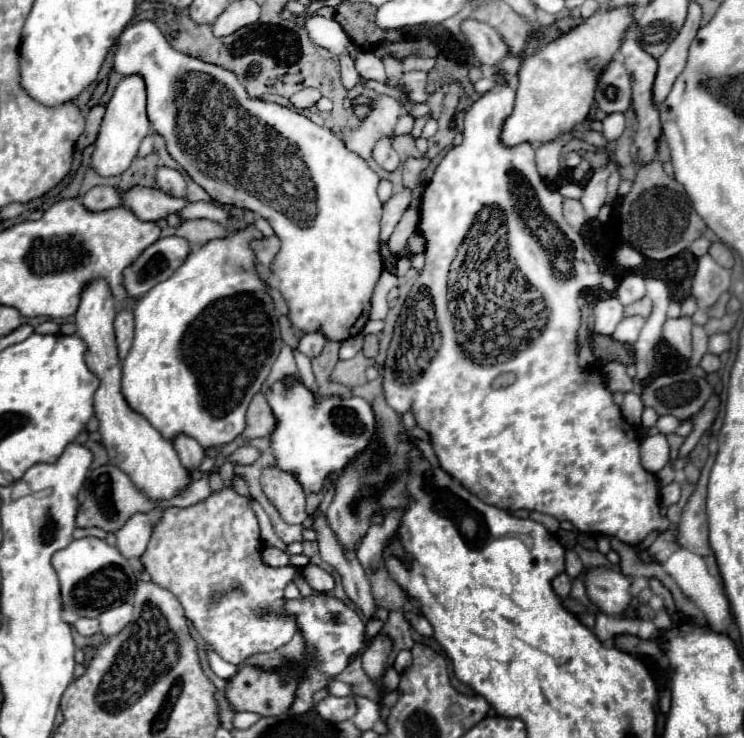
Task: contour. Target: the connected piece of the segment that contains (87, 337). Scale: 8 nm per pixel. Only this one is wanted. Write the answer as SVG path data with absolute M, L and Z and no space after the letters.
M103 277L89 281L81 291L81 303L75 313L75 323L77 335L87 343L87 365L101 379L101 385L95 391L95 417L99 419L99 433L103 437L109 461L123 469L141 493L155 501L169 499L175 497L191 479L187 477L187 471L181 465L171 441L163 439L161 433L151 427L151 423L143 415L135 413L121 393L121 361L117 355L113 331L115 315L117 301L107 281Z

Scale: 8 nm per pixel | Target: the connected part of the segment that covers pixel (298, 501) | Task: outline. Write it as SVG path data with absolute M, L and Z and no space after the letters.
M271 465L261 473L261 485L269 501L277 507L281 517L287 523L303 523L307 517L307 501L305 491L293 473L281 471Z

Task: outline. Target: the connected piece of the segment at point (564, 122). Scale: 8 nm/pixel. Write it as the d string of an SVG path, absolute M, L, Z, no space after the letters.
M631 7L599 9L593 17L561 35L557 41L541 47L535 55L525 59L519 67L519 87L515 109L505 119L501 129L501 143L517 147L521 143L541 145L563 133L571 133L575 125L583 123L593 105L593 93L599 77L599 67L613 59L621 47L623 33L633 25Z

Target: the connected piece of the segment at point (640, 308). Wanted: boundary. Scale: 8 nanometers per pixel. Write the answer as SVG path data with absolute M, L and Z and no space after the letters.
M643 297L631 305L625 307L625 315L643 315L643 317L649 317L651 313L651 299L649 297Z

